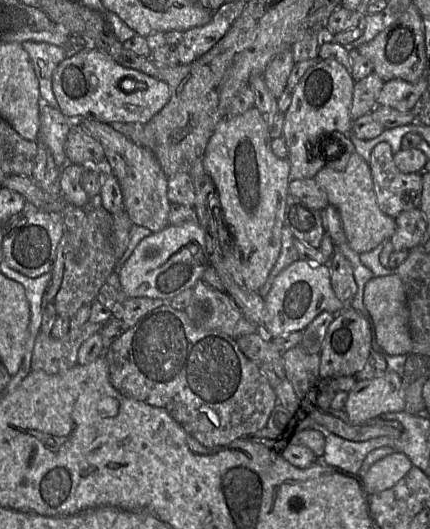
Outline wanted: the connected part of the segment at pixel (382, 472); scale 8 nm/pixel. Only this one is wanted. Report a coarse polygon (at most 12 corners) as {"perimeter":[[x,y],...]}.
{"perimeter":[[403,453],[375,462],[362,478],[369,495],[390,489],[412,468]]}

